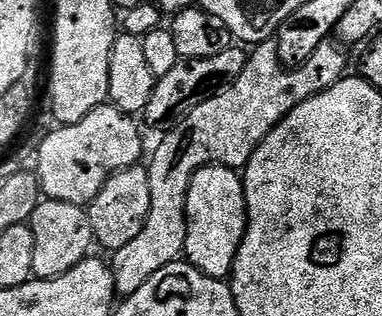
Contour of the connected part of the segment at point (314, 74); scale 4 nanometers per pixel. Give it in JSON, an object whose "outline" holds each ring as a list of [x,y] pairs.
{"outline":[[[273,40],[258,43],[252,50],[255,51],[247,54],[247,63],[241,76],[237,76],[237,80],[233,80],[229,88],[205,100],[205,104],[197,104],[193,112],[189,112],[170,127],[164,133],[167,135],[160,140],[159,147],[151,158],[151,166],[146,167],[149,176],[149,216],[145,220],[145,228],[141,228],[140,234],[129,244],[125,244],[125,248],[114,251],[112,258],[115,259],[110,259],[109,262],[115,281],[115,293],[120,299],[128,298],[155,273],[161,272],[161,268],[184,257],[183,249],[187,239],[187,193],[193,176],[201,167],[228,166],[231,170],[242,171],[249,164],[253,152],[257,152],[257,148],[265,140],[265,136],[269,136],[269,132],[273,132],[273,128],[277,128],[277,124],[281,124],[281,120],[285,120],[285,116],[289,116],[289,112],[293,112],[297,104],[305,104],[305,100],[325,92],[325,88],[333,88],[333,84],[337,84],[348,73],[348,51],[334,40],[322,42],[317,52],[313,52],[313,56],[305,60],[305,64],[290,68],[284,66],[277,56],[277,44]]]}

